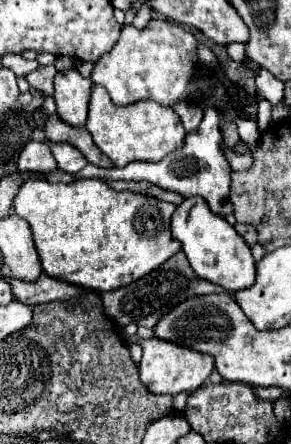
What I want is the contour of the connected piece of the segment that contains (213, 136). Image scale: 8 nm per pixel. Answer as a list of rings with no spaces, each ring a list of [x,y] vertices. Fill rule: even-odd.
[[[206,108],[200,126],[184,136],[184,146],[180,150],[168,154],[160,162],[132,162],[120,170],[118,168],[104,170],[94,164],[88,164],[84,170],[80,170],[80,174],[76,174],[76,177],[77,179],[114,178],[114,180],[152,182],[154,186],[160,186],[164,190],[172,190],[184,198],[198,194],[206,200],[206,204],[210,206],[210,210],[214,214],[228,216],[228,214],[232,214],[232,202],[230,202],[230,172],[232,172],[232,168],[230,168],[226,154],[224,154],[224,142],[222,142],[218,118],[220,118],[220,112],[216,108]]]

